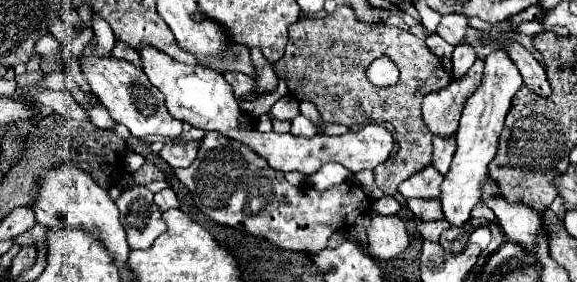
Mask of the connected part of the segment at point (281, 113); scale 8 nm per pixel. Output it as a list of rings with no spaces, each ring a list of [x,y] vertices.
[[[291,95],[281,97],[269,111],[271,119],[293,119],[295,115],[299,115],[299,101]]]

